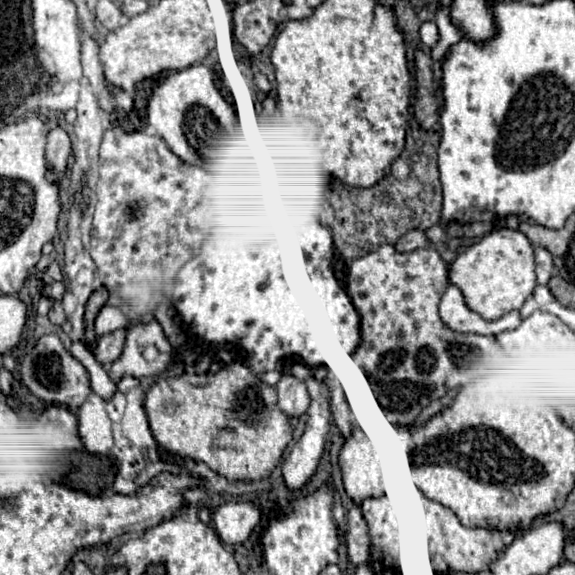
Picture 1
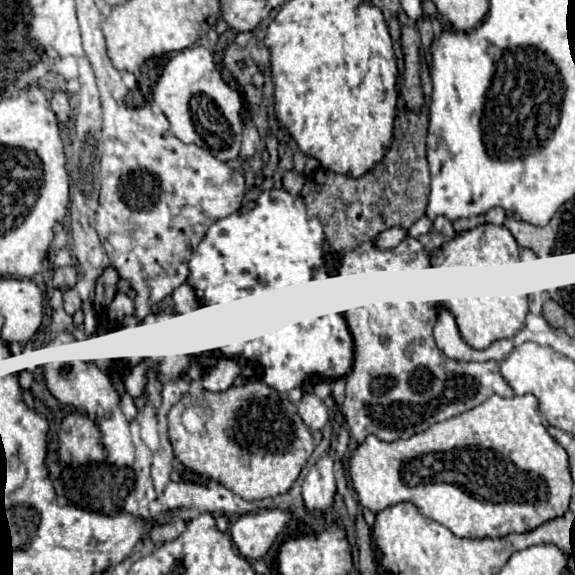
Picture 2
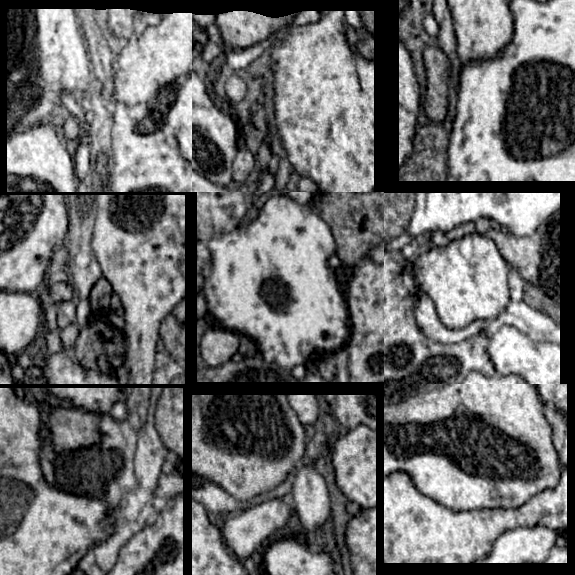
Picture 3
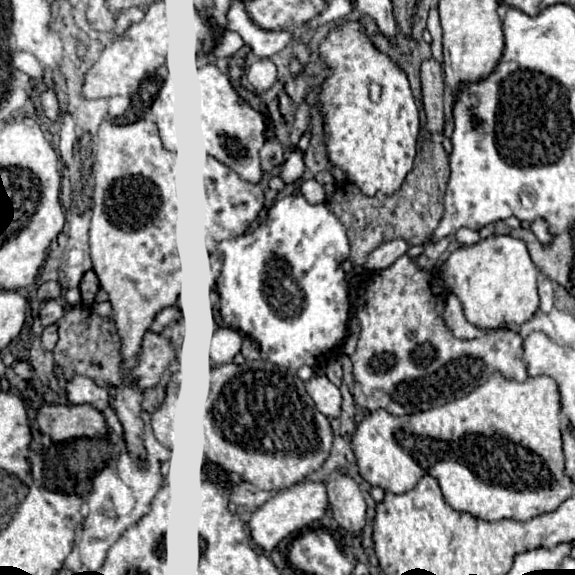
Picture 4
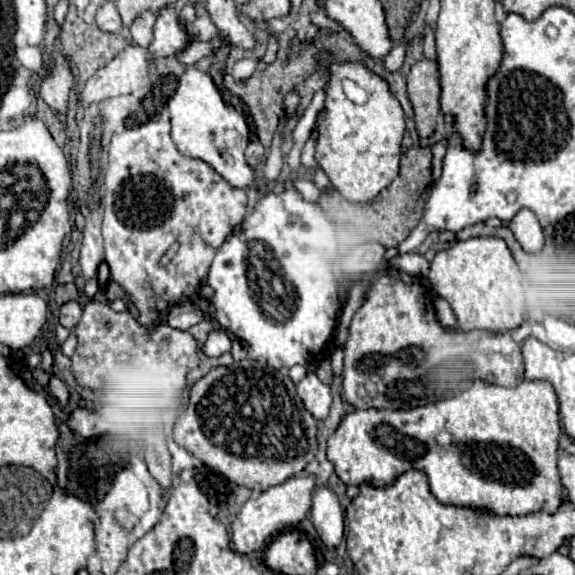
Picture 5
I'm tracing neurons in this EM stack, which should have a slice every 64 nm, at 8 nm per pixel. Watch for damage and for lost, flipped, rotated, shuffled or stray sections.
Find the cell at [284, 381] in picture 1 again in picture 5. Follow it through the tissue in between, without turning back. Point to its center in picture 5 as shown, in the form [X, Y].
[318, 398]

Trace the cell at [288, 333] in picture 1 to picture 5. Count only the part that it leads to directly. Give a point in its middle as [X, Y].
[283, 301]

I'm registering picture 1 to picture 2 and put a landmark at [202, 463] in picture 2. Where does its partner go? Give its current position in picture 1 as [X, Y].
[184, 448]

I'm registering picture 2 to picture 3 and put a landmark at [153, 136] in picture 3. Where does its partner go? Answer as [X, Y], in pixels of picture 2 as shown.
[142, 110]

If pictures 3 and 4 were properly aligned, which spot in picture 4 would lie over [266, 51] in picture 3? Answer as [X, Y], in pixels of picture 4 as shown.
[298, 41]

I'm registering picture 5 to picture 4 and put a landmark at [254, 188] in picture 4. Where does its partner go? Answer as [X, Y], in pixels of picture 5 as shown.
[238, 188]

